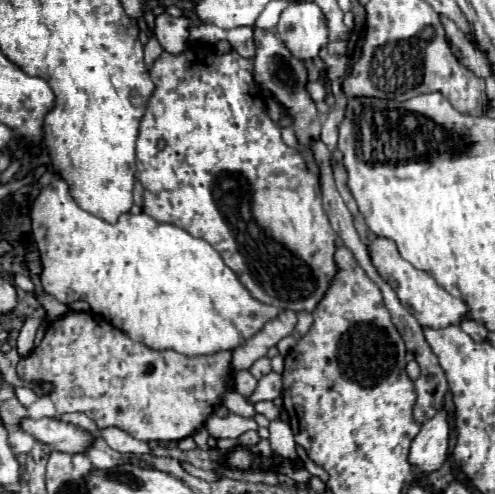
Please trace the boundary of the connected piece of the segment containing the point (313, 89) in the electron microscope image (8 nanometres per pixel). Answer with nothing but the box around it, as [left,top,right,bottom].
[306,80,326,102]

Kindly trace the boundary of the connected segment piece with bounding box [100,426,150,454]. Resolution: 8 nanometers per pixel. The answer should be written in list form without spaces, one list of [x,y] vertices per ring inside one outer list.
[[[110,426],[110,428],[102,428],[100,430],[100,436],[108,442],[108,446],[116,452],[122,452],[122,454],[148,454],[150,448],[146,442],[140,442],[136,438],[132,438],[128,432],[116,428],[116,426]]]

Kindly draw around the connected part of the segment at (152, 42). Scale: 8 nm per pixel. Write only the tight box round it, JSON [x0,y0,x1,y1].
[144,36,162,66]

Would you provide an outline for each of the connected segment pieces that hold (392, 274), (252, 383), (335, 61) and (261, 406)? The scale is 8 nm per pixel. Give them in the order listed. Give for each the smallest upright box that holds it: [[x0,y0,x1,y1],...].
[[368,238,468,328],[232,370,256,398],[319,46,346,80],[254,402,280,420]]

